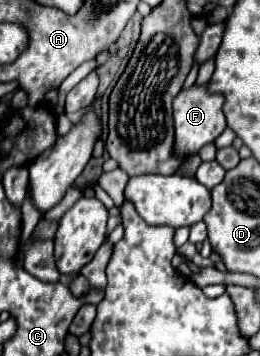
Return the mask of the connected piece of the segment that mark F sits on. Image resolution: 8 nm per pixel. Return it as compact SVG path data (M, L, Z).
M193 85L183 89L173 101L173 119L175 119L175 153L177 155L193 155L207 143L213 143L223 129L227 127L223 115L225 97L221 93L209 93L205 85Z

